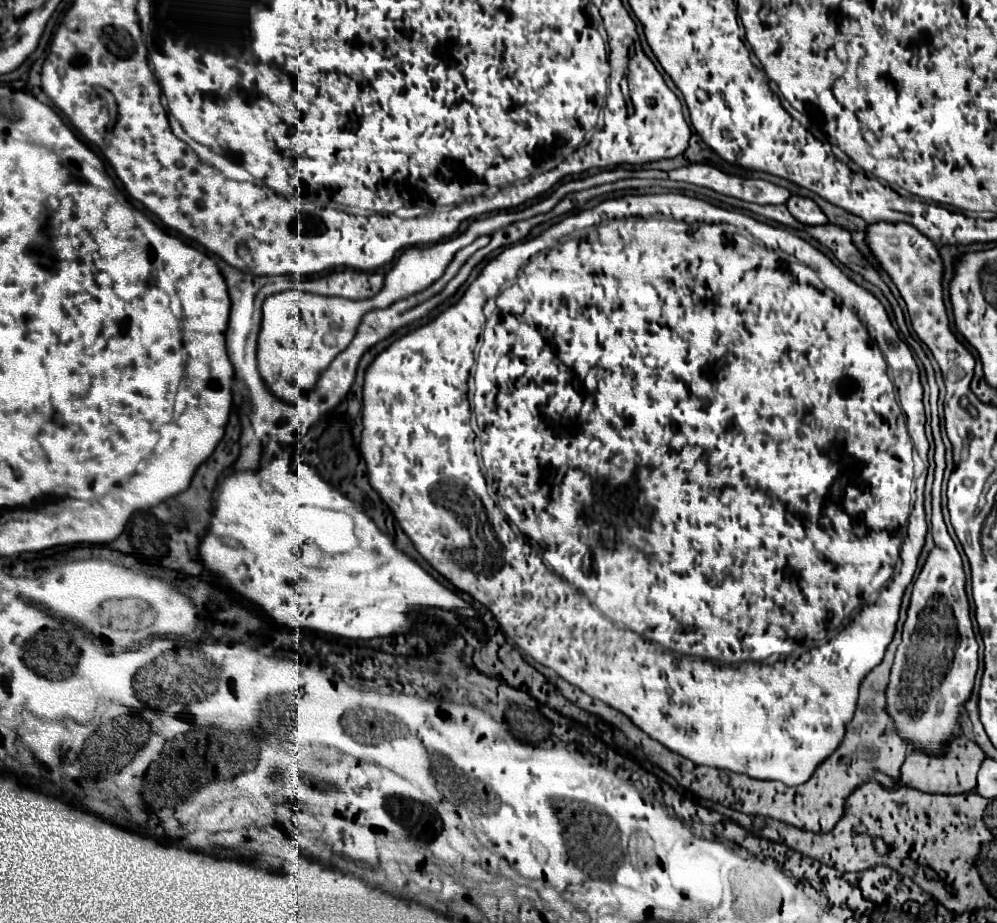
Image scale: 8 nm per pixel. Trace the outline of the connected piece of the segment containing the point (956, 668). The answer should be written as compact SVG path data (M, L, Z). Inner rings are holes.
M684 185L684 189L694 191L698 195L716 199L726 205L732 207L740 207L740 209L748 209L756 215L762 215L766 219L778 221L782 225L794 227L794 229L806 229L810 237L814 237L816 241L820 241L824 247L828 247L834 257L846 265L848 269L856 271L864 276L864 279L880 288L882 293L886 295L887 300L891 303L894 316L899 327L899 331L904 335L906 343L915 350L916 356L920 359L926 371L928 384L930 386L930 407L931 407L931 427L935 444L934 461L936 464L934 472L934 487L932 487L932 535L934 535L934 543L936 547L930 551L920 575L916 577L912 589L912 601L908 607L908 619L903 625L902 642L898 645L894 663L892 663L892 673L890 673L890 683L886 689L886 699L888 699L888 715L892 717L892 721L896 723L896 731L900 733L900 737L904 737L908 741L908 745L912 745L912 749L940 749L940 745L944 745L944 741L948 741L948 737L952 737L952 733L958 733L960 729L960 715L964 709L964 703L970 699L972 695L972 687L974 687L974 675L978 669L978 643L972 631L972 623L970 623L970 609L968 609L968 599L966 599L966 591L964 591L964 567L962 567L962 559L960 553L952 541L952 537L946 531L946 525L942 521L942 509L940 509L940 483L942 483L944 471L946 468L945 446L940 432L940 418L938 413L938 396L939 388L935 379L935 372L932 364L919 341L914 339L905 322L904 314L899 306L896 298L891 293L888 286L881 280L877 272L870 267L870 263L858 253L858 249L852 245L852 237L846 229L826 223L826 225L802 225L800 221L796 221L786 205L756 205L756 203L746 203L734 197L724 197L718 195L714 191L702 189L702 187L694 187L694 185ZM910 675L918 677L922 675L922 687L918 687L916 679L910 679Z

